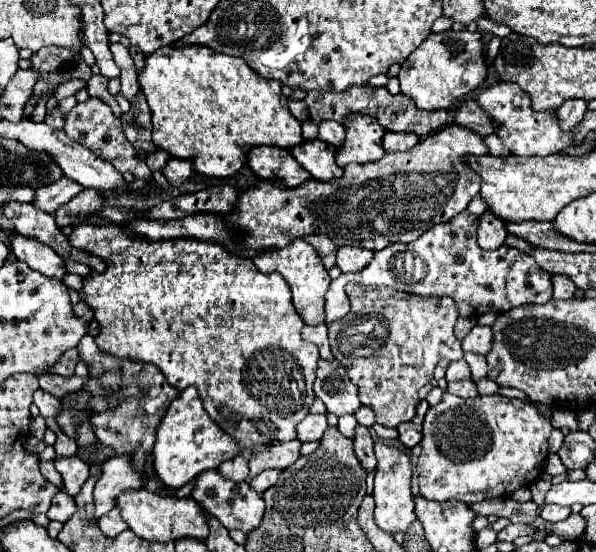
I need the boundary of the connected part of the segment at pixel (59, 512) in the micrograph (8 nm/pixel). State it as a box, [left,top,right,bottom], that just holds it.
[47,491,77,523]

